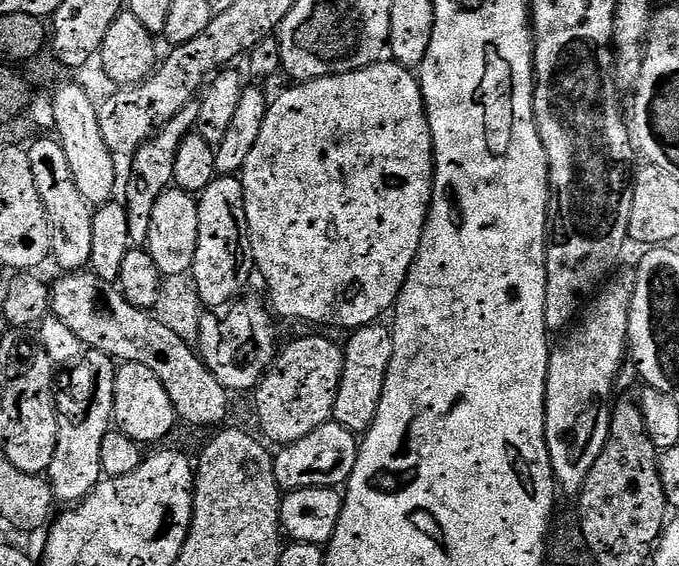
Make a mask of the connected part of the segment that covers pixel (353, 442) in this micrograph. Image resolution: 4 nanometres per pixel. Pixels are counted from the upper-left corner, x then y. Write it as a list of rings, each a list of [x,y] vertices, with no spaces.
[[[329,422],[306,438],[281,447],[275,453],[276,480],[284,490],[297,488],[339,489],[352,479],[359,457],[360,444],[357,433],[351,432],[341,424]]]

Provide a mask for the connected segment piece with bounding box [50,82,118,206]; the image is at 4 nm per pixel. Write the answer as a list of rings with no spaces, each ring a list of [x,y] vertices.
[[[75,82],[59,86],[53,91],[50,100],[50,109],[56,122],[59,138],[63,149],[66,150],[66,158],[70,158],[70,170],[74,170],[74,182],[78,182],[78,190],[82,190],[82,198],[86,198],[93,206],[103,206],[113,199],[116,192],[116,163],[117,157],[110,151],[103,140],[102,116],[99,116],[96,108],[97,101],[91,93]]]

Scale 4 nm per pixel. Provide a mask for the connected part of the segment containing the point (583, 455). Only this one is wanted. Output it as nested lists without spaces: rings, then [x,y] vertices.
[[[620,272],[612,281],[605,283],[599,289],[598,295],[595,297],[597,308],[593,310],[592,316],[585,315],[583,317],[584,325],[565,342],[561,348],[558,346],[552,348],[552,357],[550,358],[550,366],[548,367],[548,389],[546,390],[546,426],[548,427],[548,449],[550,450],[550,458],[552,459],[552,468],[556,472],[556,479],[559,487],[564,488],[568,492],[579,493],[584,485],[588,483],[588,477],[591,476],[593,468],[596,467],[596,462],[600,455],[604,453],[604,447],[608,444],[608,437],[612,430],[612,409],[614,395],[612,396],[612,387],[616,384],[616,375],[620,372],[620,363],[623,362],[624,356],[626,360],[626,353],[630,348],[630,324],[628,328],[628,319],[632,316],[632,296],[637,295],[636,281],[638,279],[637,273]]]

